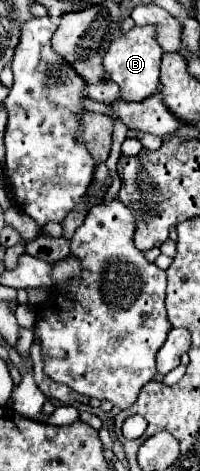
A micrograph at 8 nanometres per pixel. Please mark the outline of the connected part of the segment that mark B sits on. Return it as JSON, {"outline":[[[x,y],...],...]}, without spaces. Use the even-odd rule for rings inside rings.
{"outline":[[[149,25],[133,27],[127,35],[119,35],[111,43],[103,63],[105,63],[105,71],[109,71],[111,79],[121,87],[123,101],[141,101],[157,93],[161,55],[163,55],[163,49],[157,41],[157,27],[149,27]]]}

